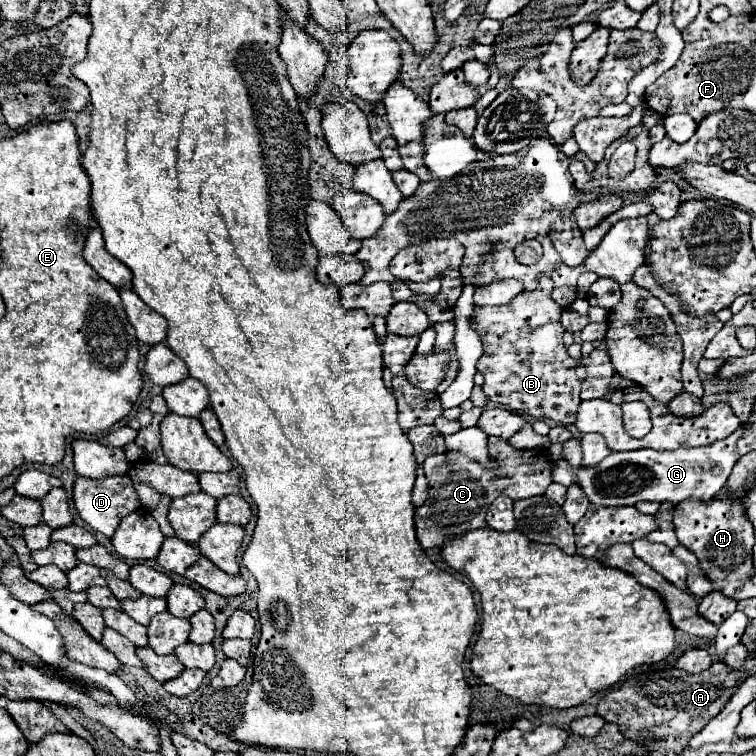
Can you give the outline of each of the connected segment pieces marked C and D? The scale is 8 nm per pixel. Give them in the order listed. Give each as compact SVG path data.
M489 436L488 456L496 460L494 468L484 468L478 464L478 474L452 474L452 458L448 454L430 456L424 462L424 474L428 478L428 498L414 514L416 538L422 548L442 546L470 530L486 526L488 506L500 494L516 494L516 500L532 498L544 494L548 484L552 484L552 462L536 450L516 450L506 440Z
M76 476L72 500L74 500L74 508L80 514L80 518L90 528L94 528L96 532L100 532L108 538L116 532L116 528L124 516L128 516L130 512L136 512L142 506L138 500L138 494L134 490L134 484L128 476L112 476L112 478L100 478L100 480Z

